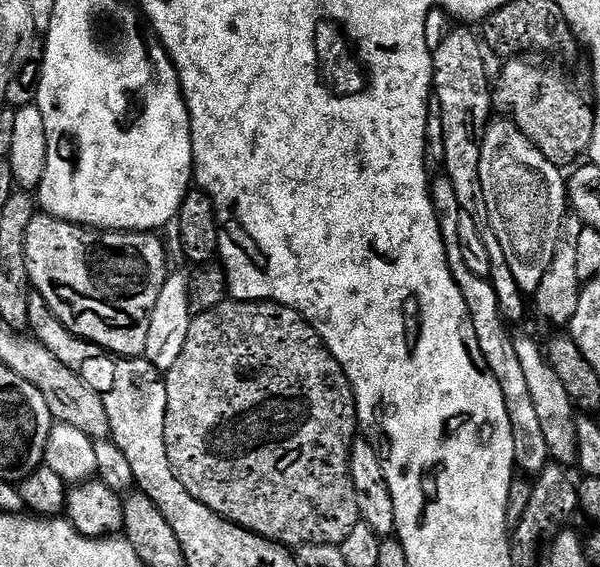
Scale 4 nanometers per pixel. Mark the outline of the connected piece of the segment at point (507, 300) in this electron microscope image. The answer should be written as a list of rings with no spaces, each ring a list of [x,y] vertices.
[[[456,27],[453,33],[448,33],[440,41],[440,46],[435,46],[433,55],[432,55],[432,91],[434,94],[434,105],[440,108],[440,137],[444,140],[444,169],[442,169],[443,176],[448,178],[449,183],[454,187],[454,195],[457,196],[459,210],[468,218],[473,219],[474,225],[478,231],[479,241],[482,243],[484,248],[486,248],[486,253],[488,257],[488,262],[490,263],[490,273],[488,280],[491,282],[492,286],[495,289],[496,298],[499,301],[499,311],[500,316],[507,324],[513,325],[512,323],[518,322],[524,315],[524,301],[526,301],[524,294],[521,292],[518,285],[514,282],[514,275],[511,274],[509,263],[506,262],[505,251],[502,250],[502,245],[498,240],[498,235],[494,233],[493,225],[490,223],[489,209],[486,207],[484,192],[481,187],[480,179],[480,143],[484,135],[484,130],[488,128],[490,124],[490,116],[488,117],[488,112],[493,112],[494,106],[492,103],[493,90],[490,88],[490,77],[488,81],[488,69],[484,66],[484,57],[486,58],[485,50],[482,48],[482,41],[479,36],[474,32],[471,33],[471,28],[468,27]]]

